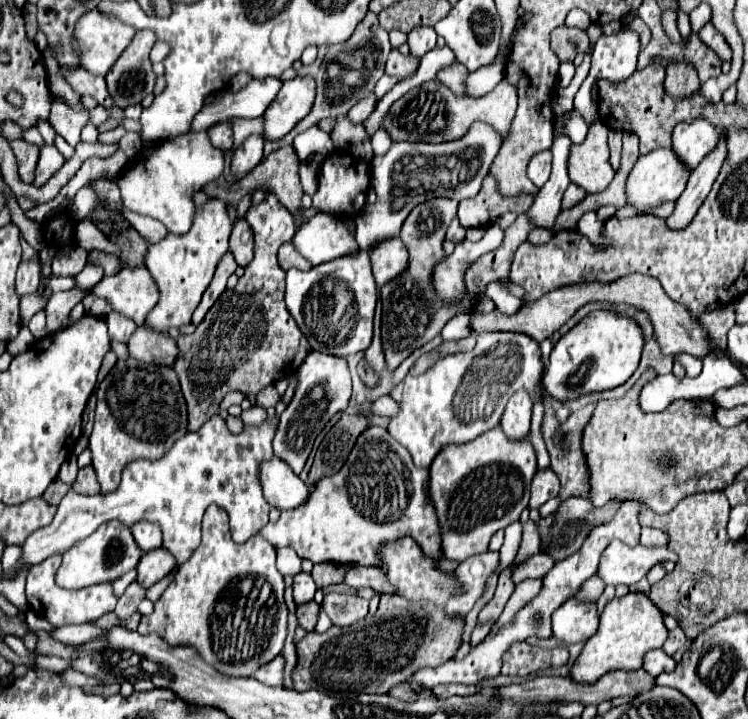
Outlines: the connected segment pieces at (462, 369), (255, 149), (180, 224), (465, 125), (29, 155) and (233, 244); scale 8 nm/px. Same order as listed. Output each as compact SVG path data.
M511 333L479 335L475 349L449 355L419 377L405 377L399 413L391 419L387 431L411 453L417 467L429 467L445 445L473 441L497 427L509 397L517 389L529 391L535 401L541 375L539 345L531 337Z
M249 135L239 147L233 149L233 173L237 177L247 175L263 157L263 143L261 135Z
M191 131L187 135L181 135L179 139L167 139L155 147L151 147L149 157L139 157L131 169L125 169L125 175L119 177L119 189L123 205L129 211L135 211L139 215L153 217L161 221L169 233L185 235L191 227L191 219L195 215L195 205L191 201L193 193L201 191L201 187L209 181L215 181L223 173L223 153L211 145L207 131Z
M431 79L417 89L411 89L403 99L393 103L391 111L387 113L387 119L383 121L383 127L387 129L393 141L445 143L445 141L461 139L475 121L481 121L495 127L501 141L505 141L509 137L515 109L517 109L517 89L505 79L491 93L479 99L455 95L443 83Z
M11 141L11 149L17 157L17 167L19 167L19 177L23 183L31 183L33 179L33 171L35 171L35 163L37 163L37 145L27 143L27 141Z
M247 221L235 223L231 239L229 239L229 251L235 257L239 267L247 267L253 259L253 247L251 247L251 227L247 227Z

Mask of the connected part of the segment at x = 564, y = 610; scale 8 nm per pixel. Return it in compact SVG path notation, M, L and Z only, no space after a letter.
M569 599L553 615L555 637L565 643L587 641L599 629L599 611L591 601Z

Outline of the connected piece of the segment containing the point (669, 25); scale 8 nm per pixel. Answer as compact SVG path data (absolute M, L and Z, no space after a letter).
M671 9L663 11L663 29L673 39L673 43L681 43L683 41L683 37L677 31L677 11L671 11Z

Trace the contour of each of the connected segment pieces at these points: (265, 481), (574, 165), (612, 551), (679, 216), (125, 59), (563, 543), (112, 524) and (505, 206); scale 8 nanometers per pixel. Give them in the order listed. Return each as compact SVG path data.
M279 457L259 465L259 483L267 503L281 511L299 507L309 495L309 487Z
M597 119L581 145L571 145L567 171L571 183L583 187L587 193L599 193L613 181L613 167L609 163L607 127Z
M615 543L615 547L607 547L601 559L599 567L599 577L607 585L625 585L631 587L639 583L651 567L673 561L677 563L677 553L671 551L669 547L627 547L623 543Z
M723 139L723 143L719 143L719 149L715 149L711 155L707 155L707 159L703 159L703 163L699 163L691 171L687 189L675 201L675 211L665 219L667 229L679 231L679 229L685 229L691 223L697 209L701 207L705 197L709 195L711 185L719 175L719 169L721 169L725 155L727 155L727 141Z
M137 31L127 51L115 61L107 73L107 89L115 99L115 105L125 109L141 103L153 93L155 73L149 61L149 51L155 45L155 31Z
M583 497L561 501L553 515L551 539L547 541L543 553L553 557L555 563L567 559L575 551L579 551L579 547L583 545L583 539L587 537L587 531L611 519L611 515L615 515L617 509L619 509L619 503L609 503L605 509L603 507L595 509L591 507L591 501Z
M107 521L107 523L99 525L99 529L93 535L75 543L63 555L63 563L57 571L57 583L63 589L83 589L89 585L115 581L123 573L135 569L141 555L143 555L143 551L137 547L137 543L131 535L131 529L121 521Z
M487 175L487 179L483 179L483 187L479 195L475 199L467 199L459 203L457 217L465 229L491 227L507 211L517 215L525 213L531 207L531 203L533 203L533 197L525 193L519 193L517 197L503 197L499 193L495 177Z

